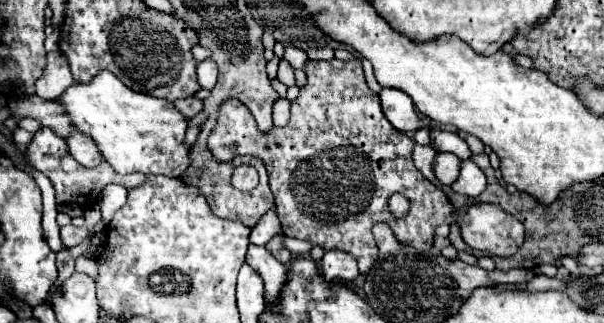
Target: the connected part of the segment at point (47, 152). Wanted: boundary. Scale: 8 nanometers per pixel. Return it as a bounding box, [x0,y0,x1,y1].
[25,129,145,209]

